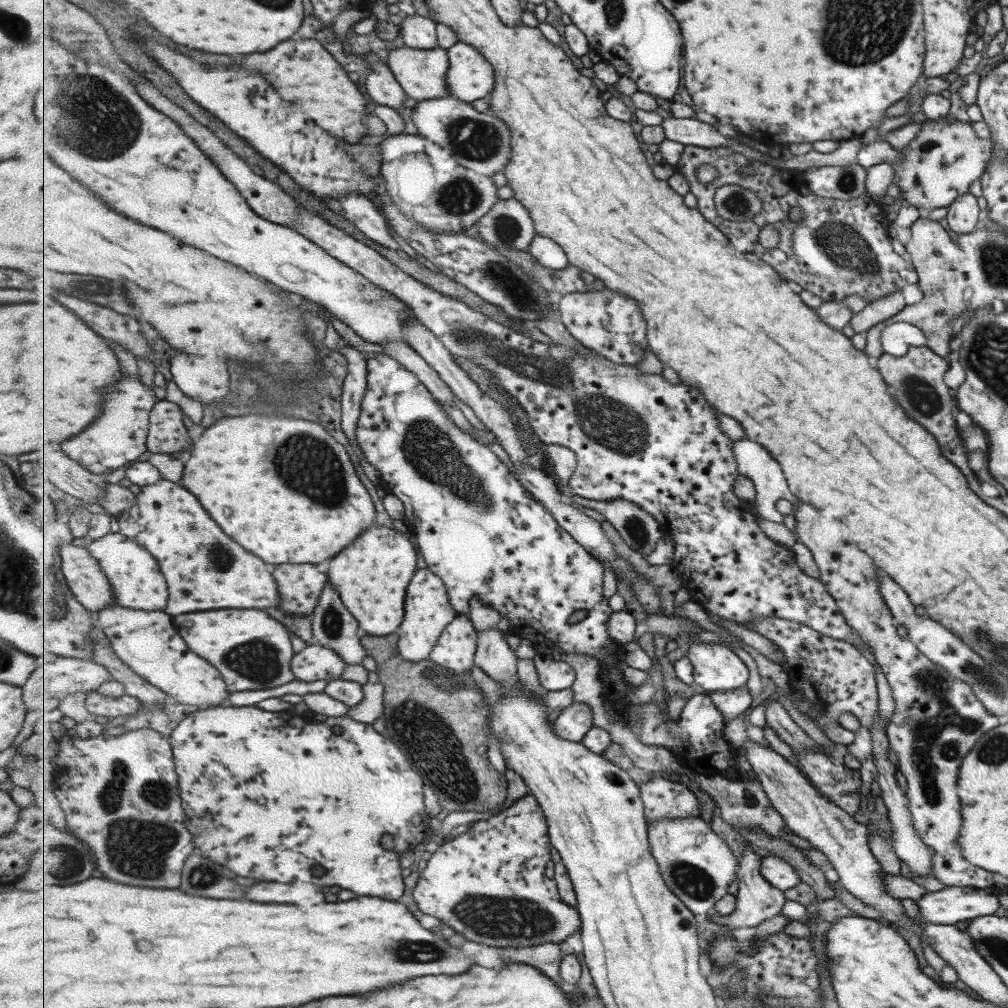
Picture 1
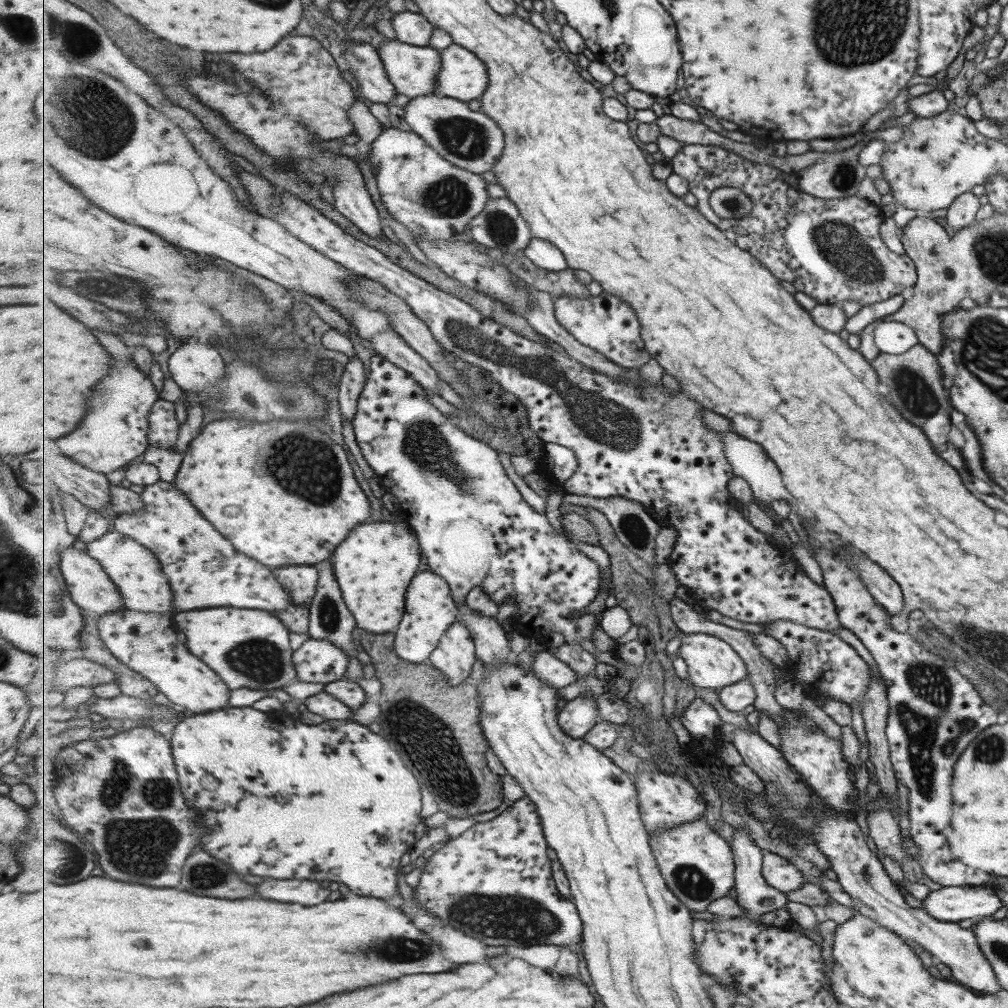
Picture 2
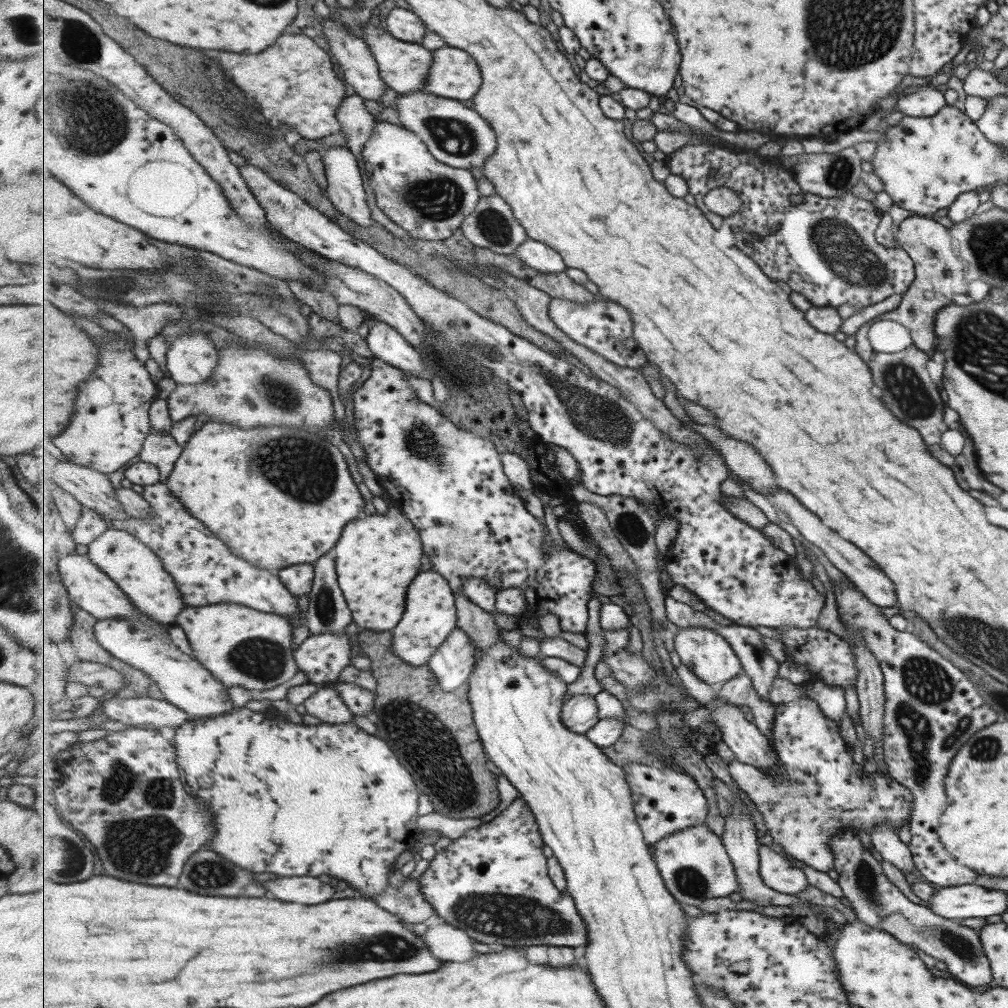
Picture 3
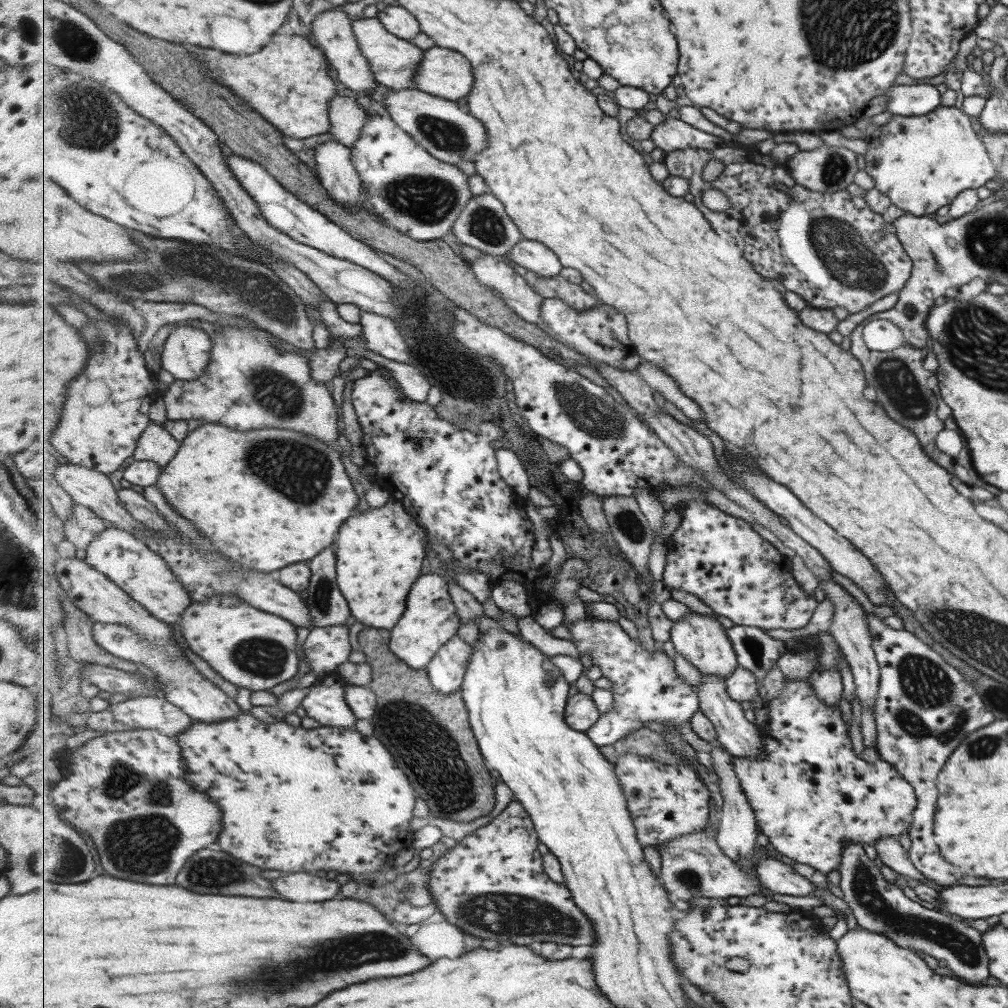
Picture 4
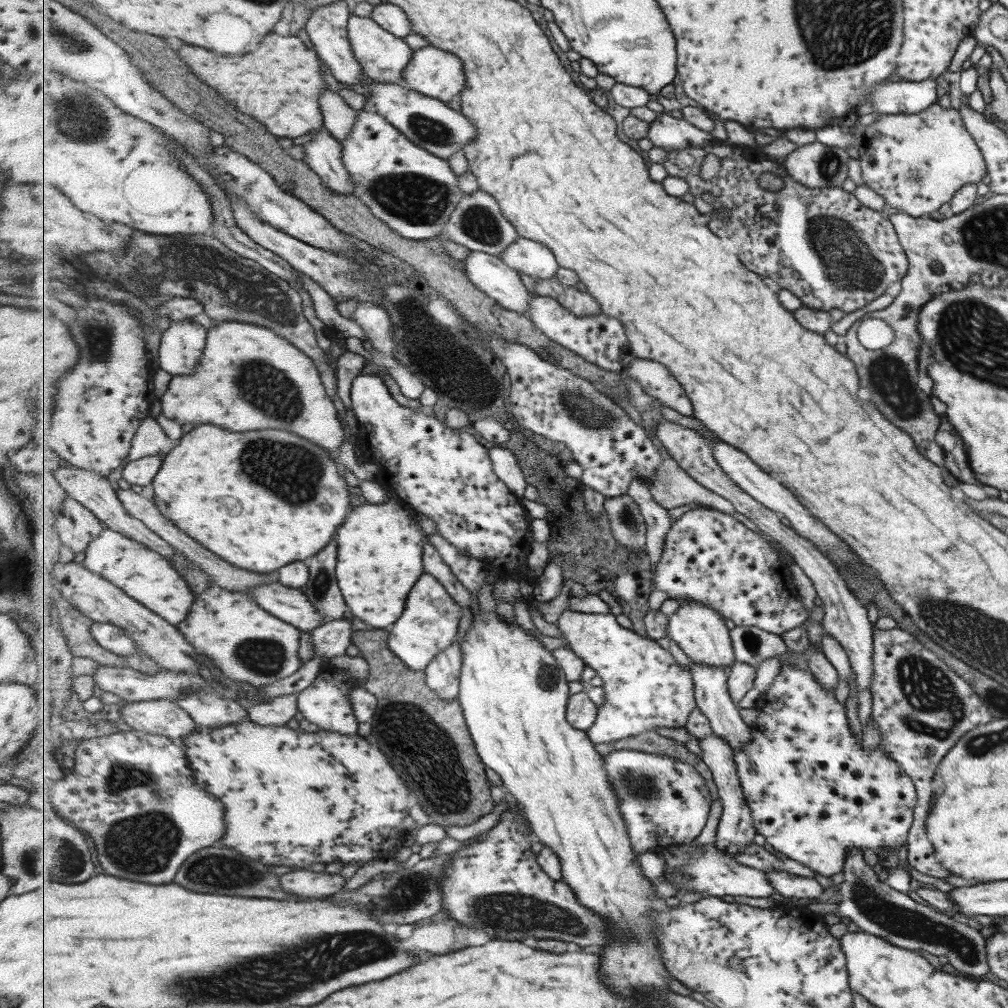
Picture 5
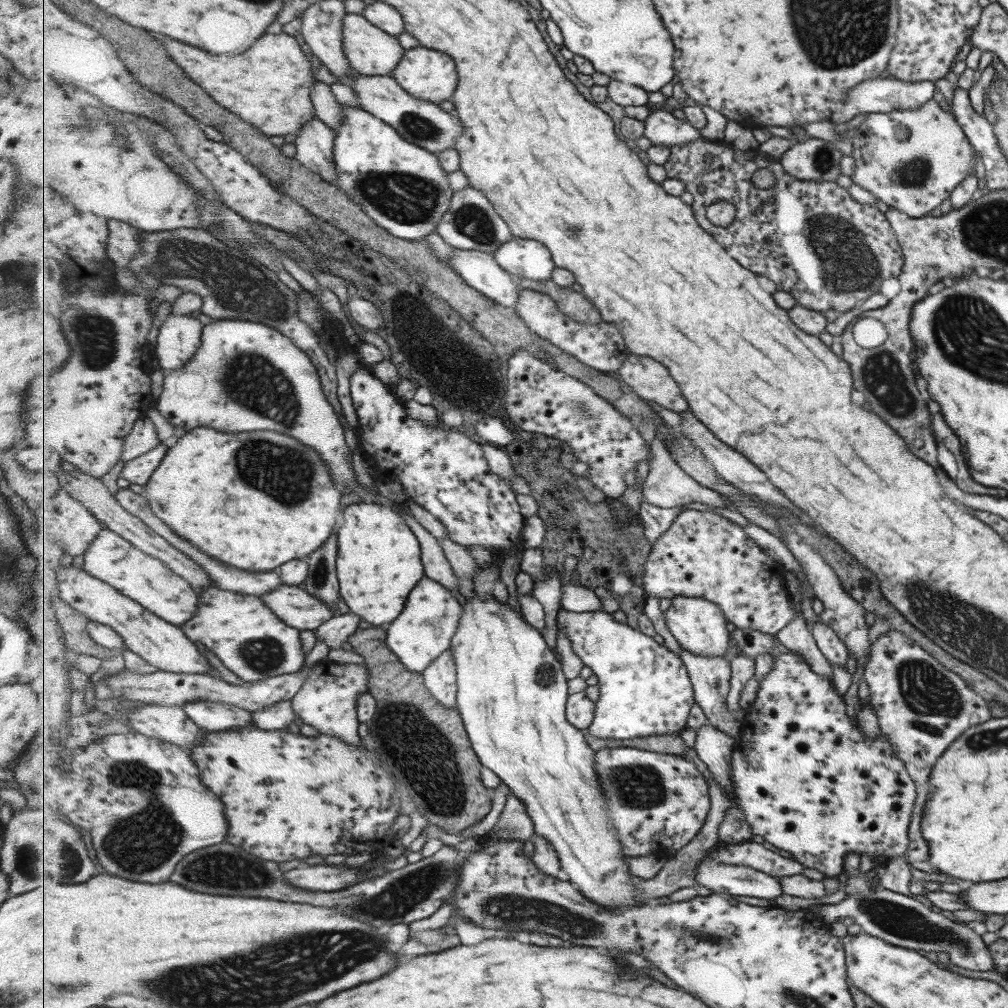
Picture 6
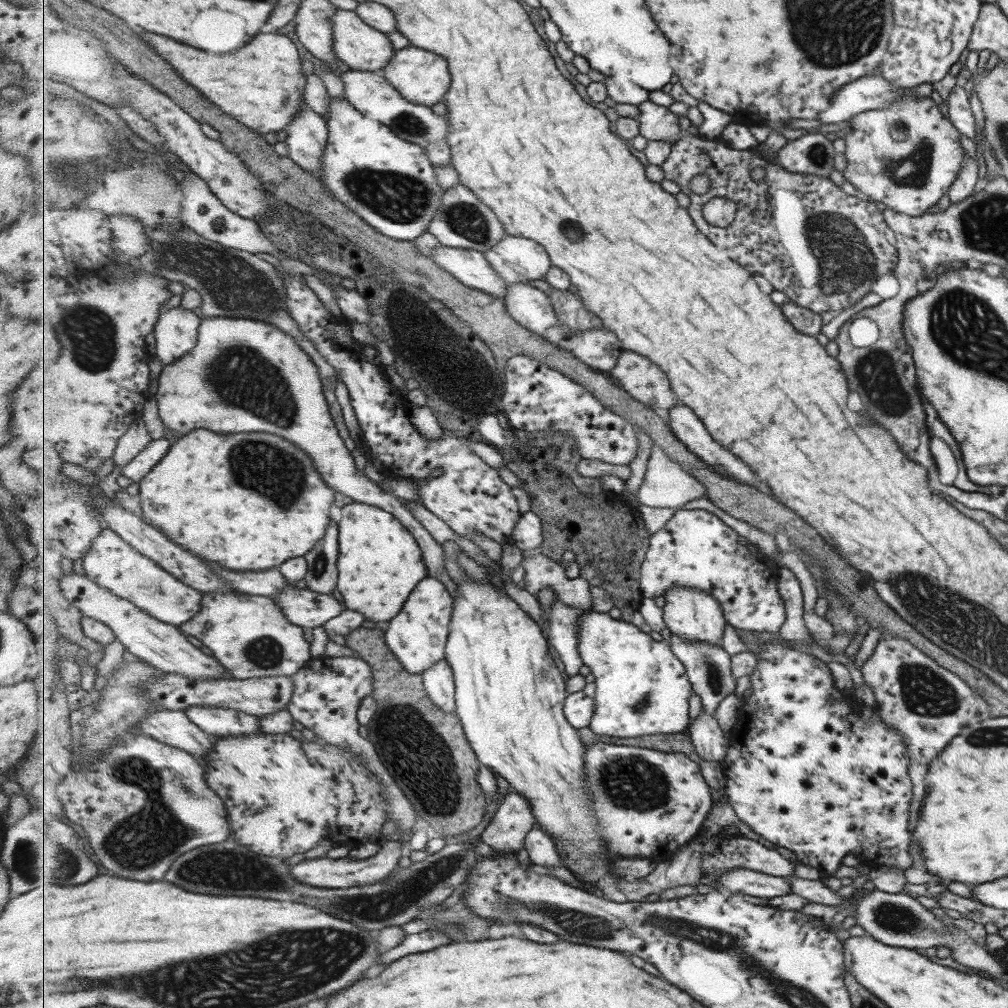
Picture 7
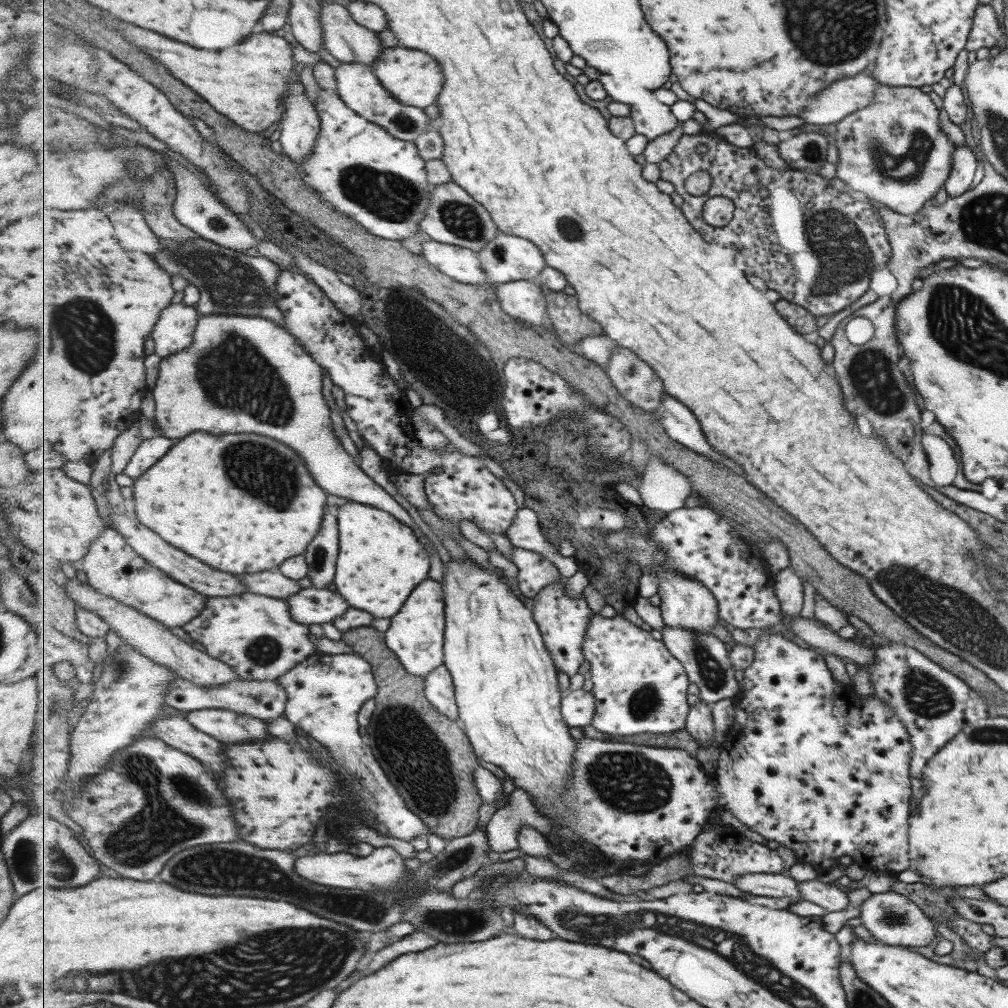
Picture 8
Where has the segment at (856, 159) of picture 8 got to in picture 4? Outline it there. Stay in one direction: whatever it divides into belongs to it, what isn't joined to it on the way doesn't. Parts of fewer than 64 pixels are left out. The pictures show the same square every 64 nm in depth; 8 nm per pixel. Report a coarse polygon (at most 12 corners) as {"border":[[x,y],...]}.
{"border":[[955,107],[863,128],[863,170],[913,216],[997,176]]}

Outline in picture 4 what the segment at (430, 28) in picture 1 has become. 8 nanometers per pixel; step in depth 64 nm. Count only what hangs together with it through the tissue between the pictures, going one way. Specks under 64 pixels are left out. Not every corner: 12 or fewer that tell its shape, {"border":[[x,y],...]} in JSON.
{"border":[[401,5],[382,7],[377,17],[391,34],[411,41],[419,19]]}

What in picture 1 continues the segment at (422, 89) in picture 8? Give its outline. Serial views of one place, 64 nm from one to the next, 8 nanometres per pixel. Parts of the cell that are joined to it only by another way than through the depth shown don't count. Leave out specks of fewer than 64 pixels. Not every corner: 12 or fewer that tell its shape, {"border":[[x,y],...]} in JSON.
{"border":[[473,44],[449,51],[450,94],[467,103],[496,90],[492,62]]}

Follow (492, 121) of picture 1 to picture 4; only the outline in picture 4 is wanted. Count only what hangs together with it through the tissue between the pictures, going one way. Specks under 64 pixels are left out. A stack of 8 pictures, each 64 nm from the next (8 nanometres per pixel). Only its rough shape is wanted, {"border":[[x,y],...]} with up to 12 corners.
{"border":[[389,89],[383,108],[443,162],[489,148],[485,123],[456,101]]}

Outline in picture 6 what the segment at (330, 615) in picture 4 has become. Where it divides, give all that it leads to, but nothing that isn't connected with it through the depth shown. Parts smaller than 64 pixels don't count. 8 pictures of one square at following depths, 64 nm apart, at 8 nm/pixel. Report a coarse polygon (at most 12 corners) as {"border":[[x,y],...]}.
{"border":[[337,532],[307,558],[305,590],[339,610]]}

